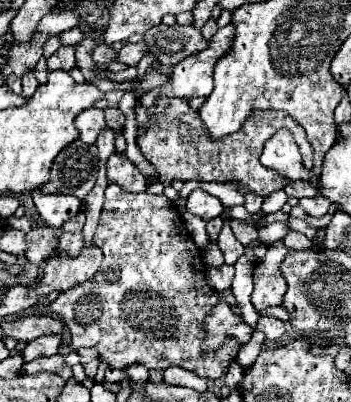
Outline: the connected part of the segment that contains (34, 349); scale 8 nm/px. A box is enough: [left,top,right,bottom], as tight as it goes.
[23,335,61,363]

